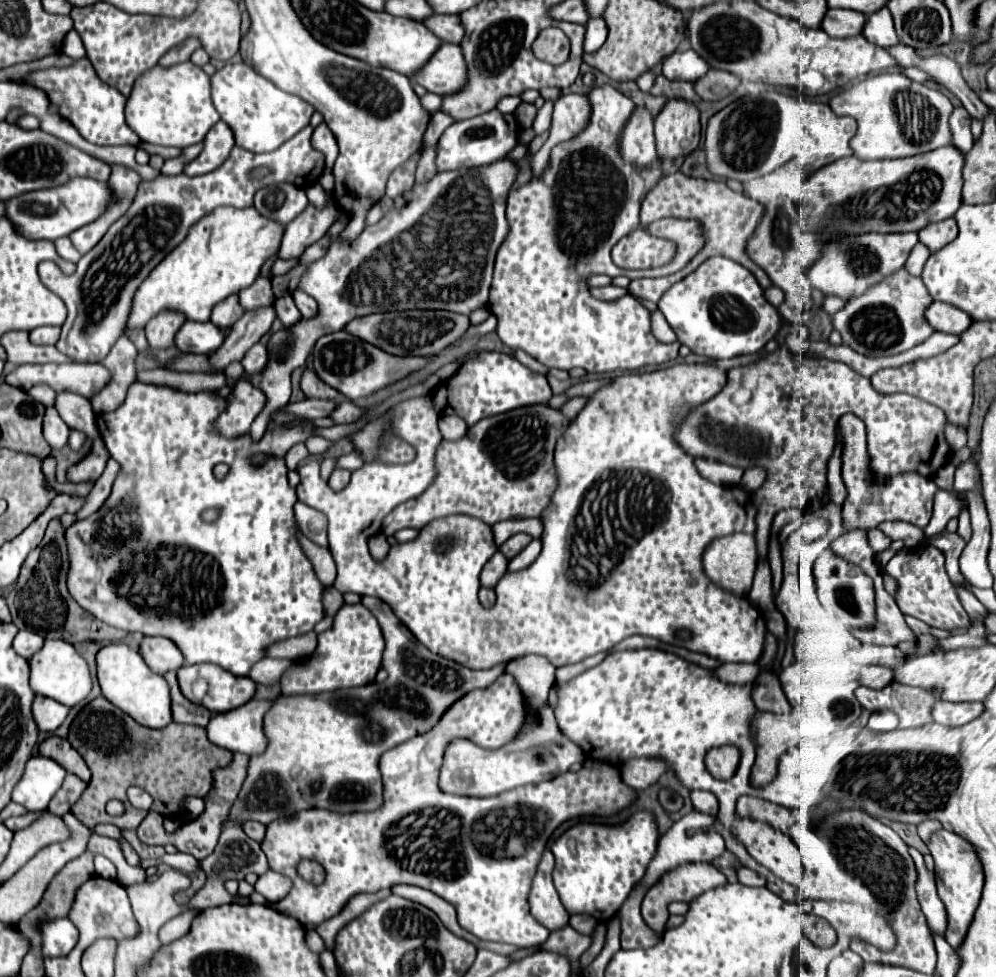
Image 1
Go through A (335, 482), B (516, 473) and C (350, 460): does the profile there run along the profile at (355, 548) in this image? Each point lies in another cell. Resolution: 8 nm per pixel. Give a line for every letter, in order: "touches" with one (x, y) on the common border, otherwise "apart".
A: touches (337, 489)
B: touches (422, 492)
C: touches (357, 468)

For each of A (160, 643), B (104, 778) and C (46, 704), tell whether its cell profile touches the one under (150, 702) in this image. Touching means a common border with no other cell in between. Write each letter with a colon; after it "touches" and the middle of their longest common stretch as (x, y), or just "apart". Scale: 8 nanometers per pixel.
A: touches (147, 664)
B: touches (132, 716)
C: apart

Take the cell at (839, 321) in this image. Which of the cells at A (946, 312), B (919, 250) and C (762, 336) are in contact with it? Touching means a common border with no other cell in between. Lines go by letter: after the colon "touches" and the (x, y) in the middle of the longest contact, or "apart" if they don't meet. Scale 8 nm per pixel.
A: touches (928, 318)
B: touches (911, 273)
C: apart

